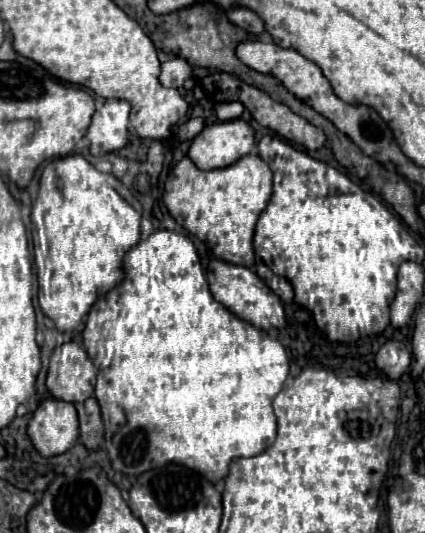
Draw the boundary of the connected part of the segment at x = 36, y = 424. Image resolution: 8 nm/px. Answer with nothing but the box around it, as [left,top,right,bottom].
[28,398,78,456]

